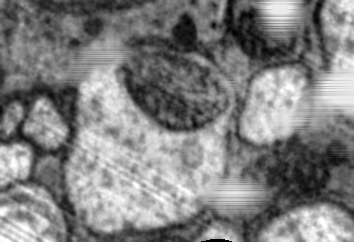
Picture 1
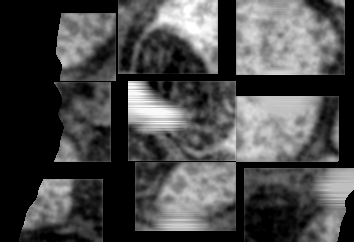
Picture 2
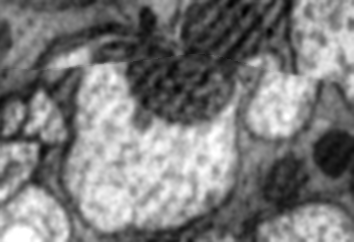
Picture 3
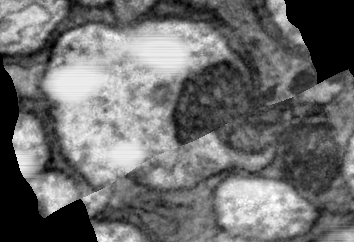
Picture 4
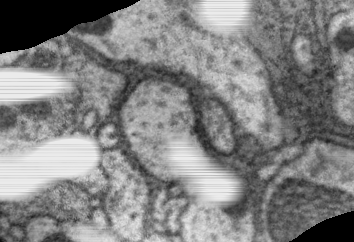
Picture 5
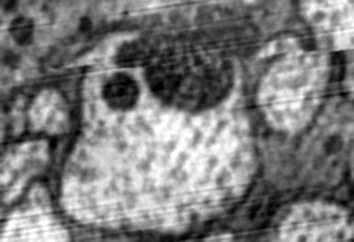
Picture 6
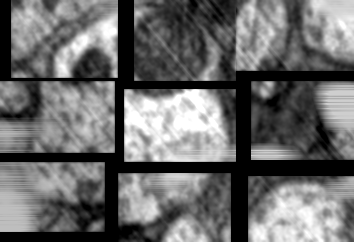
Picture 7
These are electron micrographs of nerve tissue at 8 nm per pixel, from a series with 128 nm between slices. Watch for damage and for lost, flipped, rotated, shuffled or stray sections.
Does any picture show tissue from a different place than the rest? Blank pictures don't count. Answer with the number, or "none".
5

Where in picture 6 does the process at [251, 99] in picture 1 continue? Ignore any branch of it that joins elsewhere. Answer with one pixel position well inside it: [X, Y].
[293, 90]

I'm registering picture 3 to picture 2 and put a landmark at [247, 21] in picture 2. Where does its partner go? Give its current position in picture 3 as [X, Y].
[100, 141]

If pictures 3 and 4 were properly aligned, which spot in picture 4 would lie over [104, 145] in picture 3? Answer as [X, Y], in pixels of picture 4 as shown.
[122, 63]

